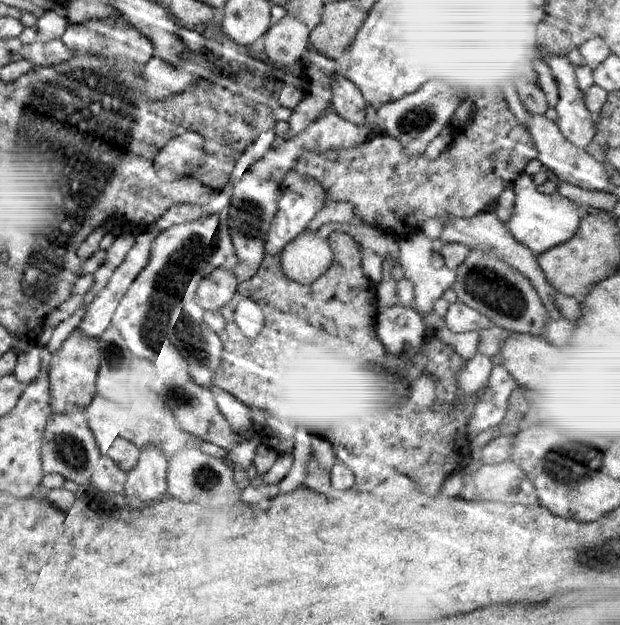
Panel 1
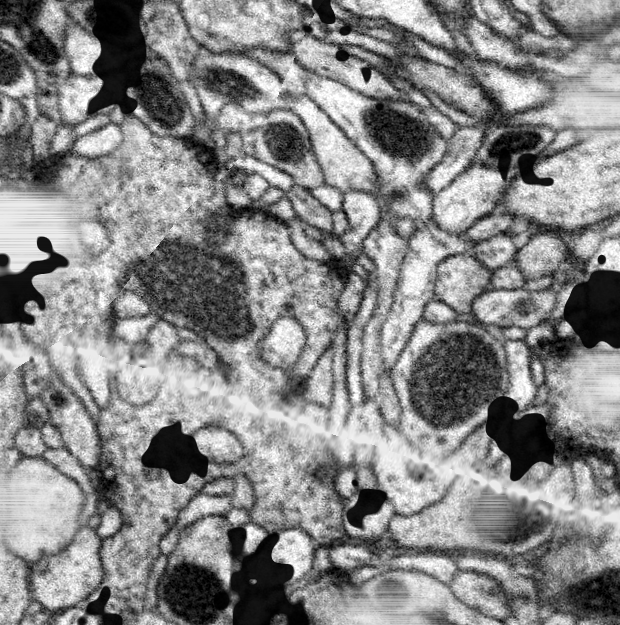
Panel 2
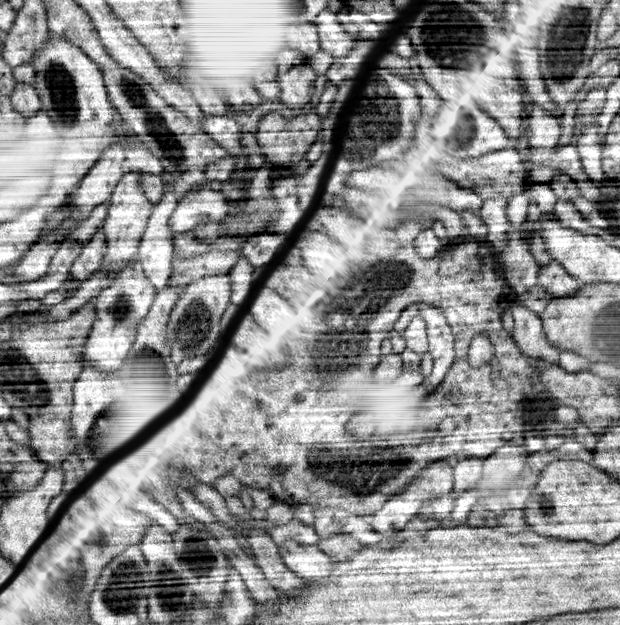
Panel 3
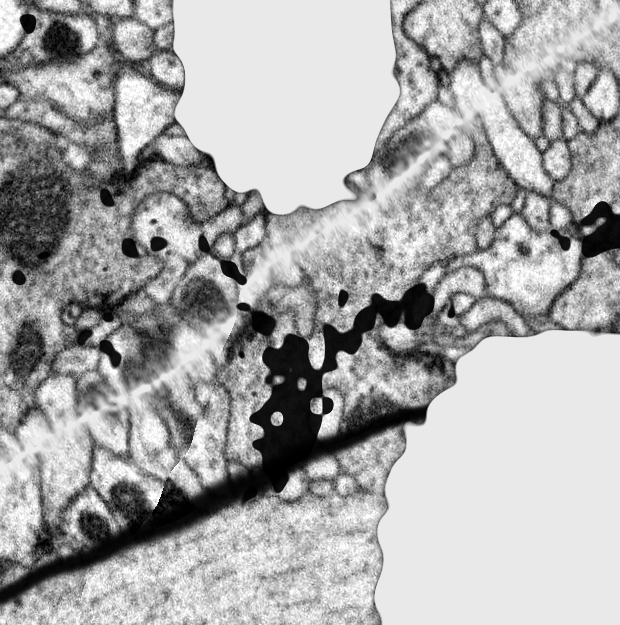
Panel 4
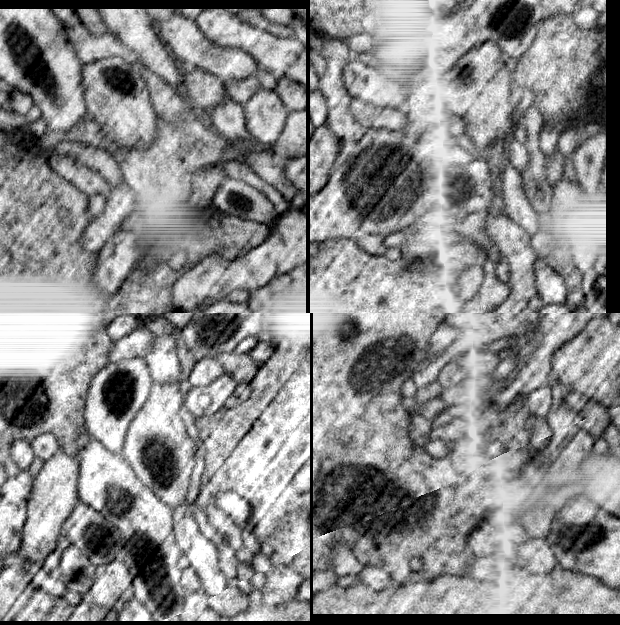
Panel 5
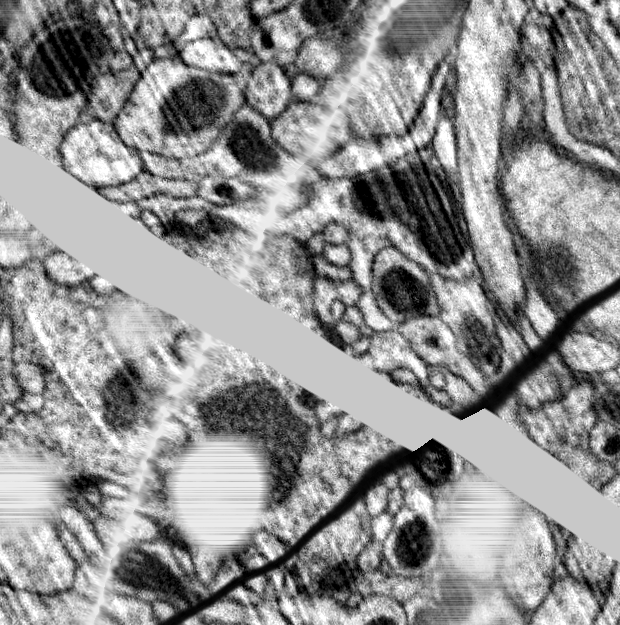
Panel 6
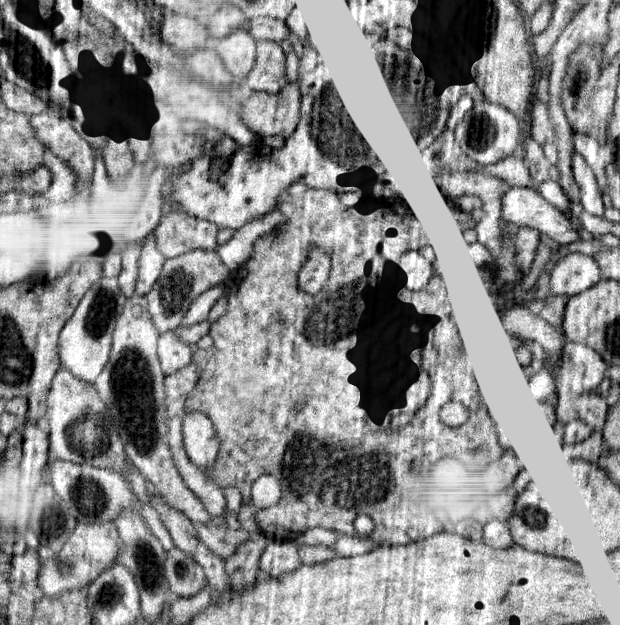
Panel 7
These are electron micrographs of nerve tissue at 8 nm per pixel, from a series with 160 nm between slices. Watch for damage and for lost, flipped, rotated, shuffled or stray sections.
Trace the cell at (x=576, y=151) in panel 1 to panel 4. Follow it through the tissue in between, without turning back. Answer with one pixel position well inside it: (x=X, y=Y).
(x=518, y=155)

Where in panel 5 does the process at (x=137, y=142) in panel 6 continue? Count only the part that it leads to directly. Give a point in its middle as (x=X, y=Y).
(x=383, y=180)

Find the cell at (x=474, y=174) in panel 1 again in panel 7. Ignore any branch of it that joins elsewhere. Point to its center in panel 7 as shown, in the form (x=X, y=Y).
(x=278, y=344)

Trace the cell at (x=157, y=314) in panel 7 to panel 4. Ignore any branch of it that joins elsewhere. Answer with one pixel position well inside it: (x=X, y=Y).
(x=205, y=297)

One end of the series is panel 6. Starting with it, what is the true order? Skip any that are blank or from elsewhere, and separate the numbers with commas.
6, 2, 3, 7, 5, 4, 1

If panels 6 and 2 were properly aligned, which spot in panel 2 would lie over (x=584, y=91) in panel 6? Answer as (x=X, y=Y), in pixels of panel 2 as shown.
(x=549, y=1)

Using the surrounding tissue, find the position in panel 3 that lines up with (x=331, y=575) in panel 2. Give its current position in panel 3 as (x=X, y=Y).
(x=584, y=205)

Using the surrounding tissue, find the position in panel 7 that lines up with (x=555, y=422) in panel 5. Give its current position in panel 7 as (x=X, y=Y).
(x=561, y=372)

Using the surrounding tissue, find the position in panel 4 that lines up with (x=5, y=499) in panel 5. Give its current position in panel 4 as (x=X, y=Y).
(x=8, y=495)

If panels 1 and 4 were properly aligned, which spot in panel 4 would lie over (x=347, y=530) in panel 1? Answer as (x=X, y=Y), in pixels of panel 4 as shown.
(x=341, y=528)

